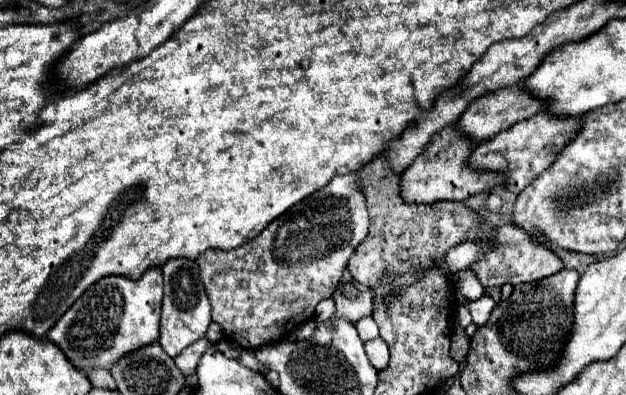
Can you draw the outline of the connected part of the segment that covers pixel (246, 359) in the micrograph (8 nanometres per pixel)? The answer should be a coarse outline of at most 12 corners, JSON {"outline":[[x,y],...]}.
{"outline":[[242,349],[238,357],[241,364],[260,371],[255,354]]}

